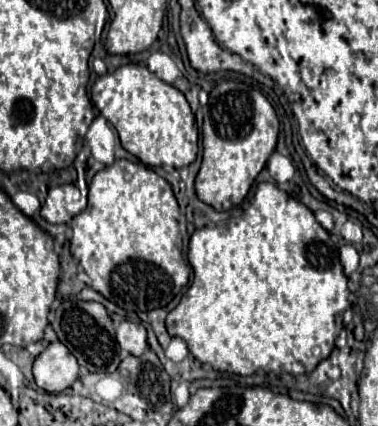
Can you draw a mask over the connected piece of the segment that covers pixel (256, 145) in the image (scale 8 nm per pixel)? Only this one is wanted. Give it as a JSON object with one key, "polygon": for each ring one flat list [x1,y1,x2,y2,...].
{"polygon":[[222,81,210,91,202,125,202,165,196,177,198,197,216,211,228,211,242,203,256,175,276,149,278,117,268,99,242,81]]}

